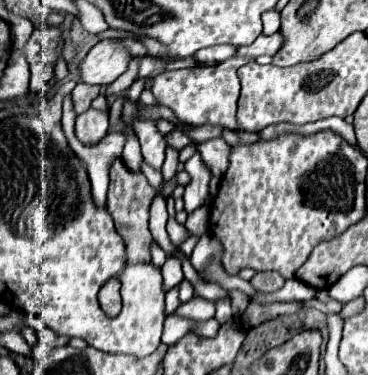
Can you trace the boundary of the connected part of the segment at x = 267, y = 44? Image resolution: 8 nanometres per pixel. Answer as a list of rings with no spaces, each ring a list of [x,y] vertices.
[[[276,32],[276,34],[272,34],[272,36],[260,34],[252,44],[248,44],[248,46],[238,46],[234,56],[246,56],[246,58],[258,58],[258,56],[262,56],[262,54],[274,56],[280,46],[282,46],[282,34],[280,34],[280,32]]]

